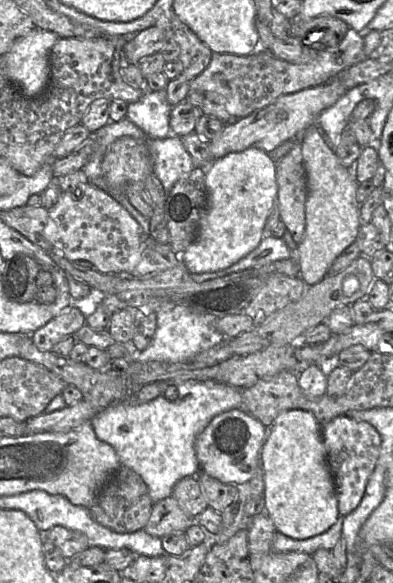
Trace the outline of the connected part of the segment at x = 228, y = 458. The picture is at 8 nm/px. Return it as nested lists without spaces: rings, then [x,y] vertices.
[[[234,408],[216,415],[196,440],[200,470],[223,483],[248,482],[261,464],[261,451],[268,431],[268,427],[244,408]]]

